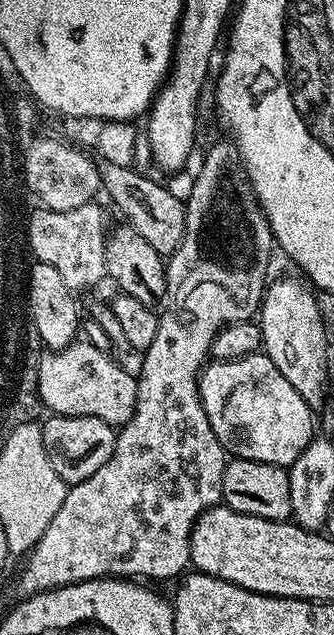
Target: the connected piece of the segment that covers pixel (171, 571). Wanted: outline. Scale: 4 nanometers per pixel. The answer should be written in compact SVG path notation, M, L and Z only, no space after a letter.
M223 140L217 145L209 147L208 154L205 155L204 162L200 165L200 170L195 170L194 173L196 179L194 191L190 191L185 204L185 237L182 239L181 245L173 251L166 261L166 292L164 292L162 312L159 314L158 335L154 335L154 343L150 343L150 347L143 350L144 362L141 363L140 373L138 372L136 377L134 415L126 424L119 426L114 451L110 455L110 459L106 459L106 463L102 463L102 467L98 467L98 471L94 471L94 475L90 475L90 479L82 479L82 483L69 488L66 499L62 499L62 507L58 507L54 519L50 519L50 527L46 527L46 531L42 531L42 539L38 539L38 543L23 558L24 570L21 571L20 578L16 581L16 589L20 592L21 598L27 599L36 593L45 593L48 589L57 589L63 585L73 585L83 581L93 581L99 577L115 577L117 579L157 577L160 581L166 580L167 577L177 576L176 578L179 578L189 568L192 559L190 539L194 523L207 509L221 504L224 496L222 475L226 464L226 454L222 443L218 443L218 435L214 435L214 427L210 427L210 419L206 415L204 404L200 398L200 370L209 364L214 339L223 331L225 325L233 325L239 321L251 321L257 316L260 303L264 300L266 282L270 277L268 260L272 257L272 249L274 253L272 228L266 215L261 211L260 205L256 202L256 192L252 190L252 185L248 181L244 164L240 162L240 152L231 140Z

